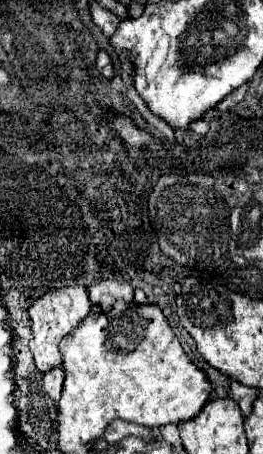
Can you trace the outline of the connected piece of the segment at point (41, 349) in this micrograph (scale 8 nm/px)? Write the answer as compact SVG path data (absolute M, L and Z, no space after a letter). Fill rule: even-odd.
M66 286L52 290L44 296L40 296L30 308L30 320L32 320L32 340L30 340L30 350L34 354L34 364L40 372L48 372L54 366L62 364L62 356L58 352L58 342L74 330L90 312L92 312L92 302L88 300L88 292L84 286Z

